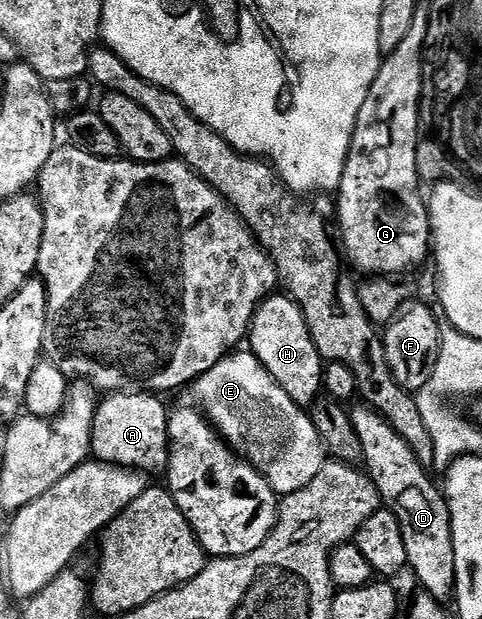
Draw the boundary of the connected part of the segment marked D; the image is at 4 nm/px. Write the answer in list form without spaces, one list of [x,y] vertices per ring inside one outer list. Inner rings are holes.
[[[366,406],[352,407],[350,409],[351,421],[357,430],[357,438],[361,438],[361,450],[363,451],[363,464],[371,481],[377,486],[380,501],[393,514],[397,514],[397,522],[401,522],[401,534],[405,538],[405,554],[407,555],[407,568],[415,575],[418,587],[422,591],[440,602],[447,602],[455,595],[455,575],[457,574],[457,562],[453,550],[453,526],[451,525],[451,511],[447,505],[447,497],[437,485],[431,481],[431,476],[425,465],[413,454],[409,442],[393,430],[380,412]]]

